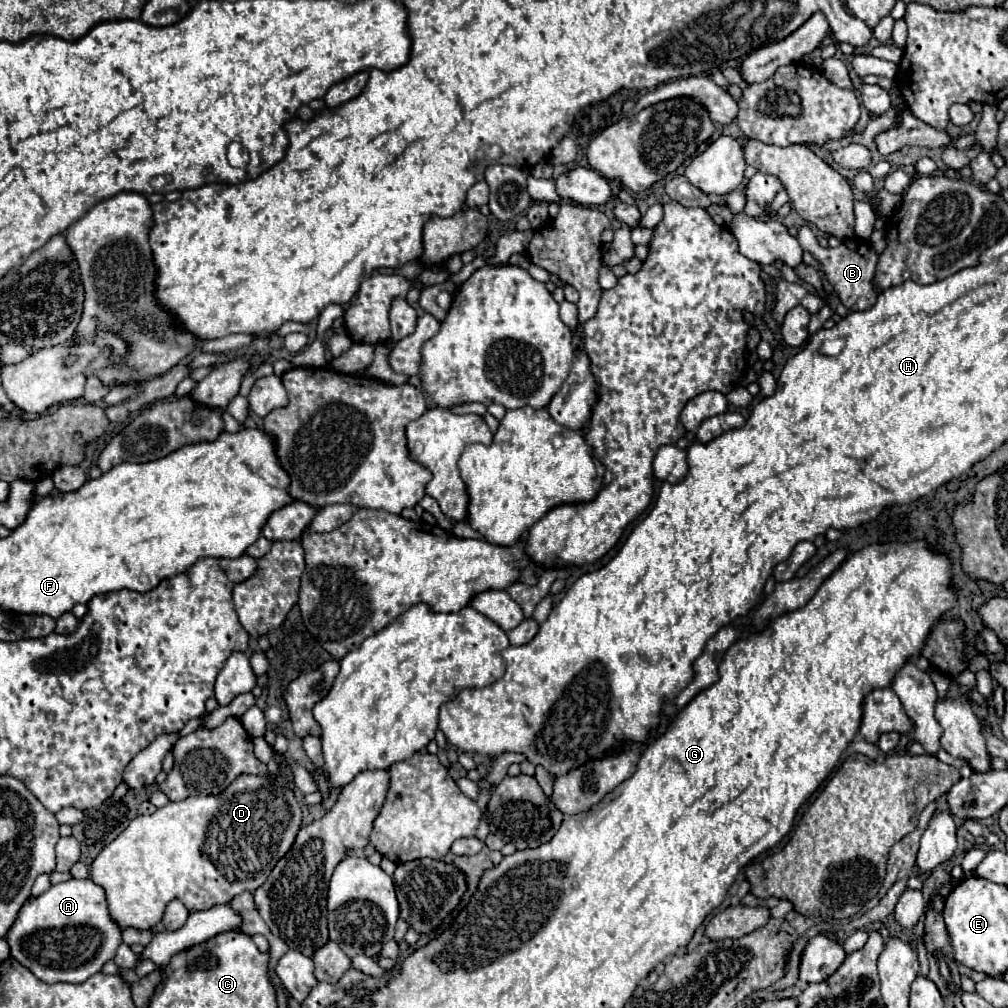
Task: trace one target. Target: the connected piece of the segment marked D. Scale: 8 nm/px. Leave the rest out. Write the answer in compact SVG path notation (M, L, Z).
M242 775L220 795L170 801L152 815L138 815L112 843L102 849L102 853L98 853L90 865L90 879L104 889L108 911L122 931L128 927L146 931L160 923L164 909L172 899L182 901L190 913L196 913L214 905L224 905L244 891L258 889L274 865L292 847L300 823L300 801L282 783L282 779L272 779L270 775Z

